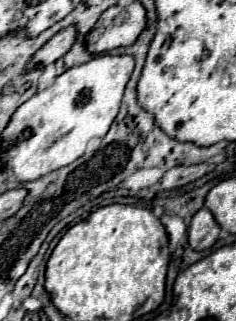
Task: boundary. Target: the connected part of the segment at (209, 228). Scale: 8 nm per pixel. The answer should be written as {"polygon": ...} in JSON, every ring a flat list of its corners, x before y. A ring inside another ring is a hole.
{"polygon":[[200,208,188,226,188,244,194,250,202,252,214,246,214,242,218,240,218,234,220,234,220,226,214,220,212,212,208,208]]}

